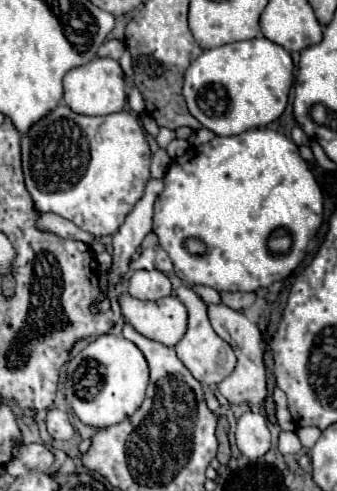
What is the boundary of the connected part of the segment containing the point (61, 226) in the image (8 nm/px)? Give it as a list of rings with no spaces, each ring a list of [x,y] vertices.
[[[39,213],[39,219],[37,219],[35,227],[37,227],[39,231],[45,231],[45,233],[55,233],[55,235],[59,235],[59,237],[63,237],[63,239],[83,241],[83,243],[87,243],[87,245],[91,245],[93,239],[95,239],[91,233],[79,229],[75,223],[63,219],[63,217],[55,215],[55,213]]]

